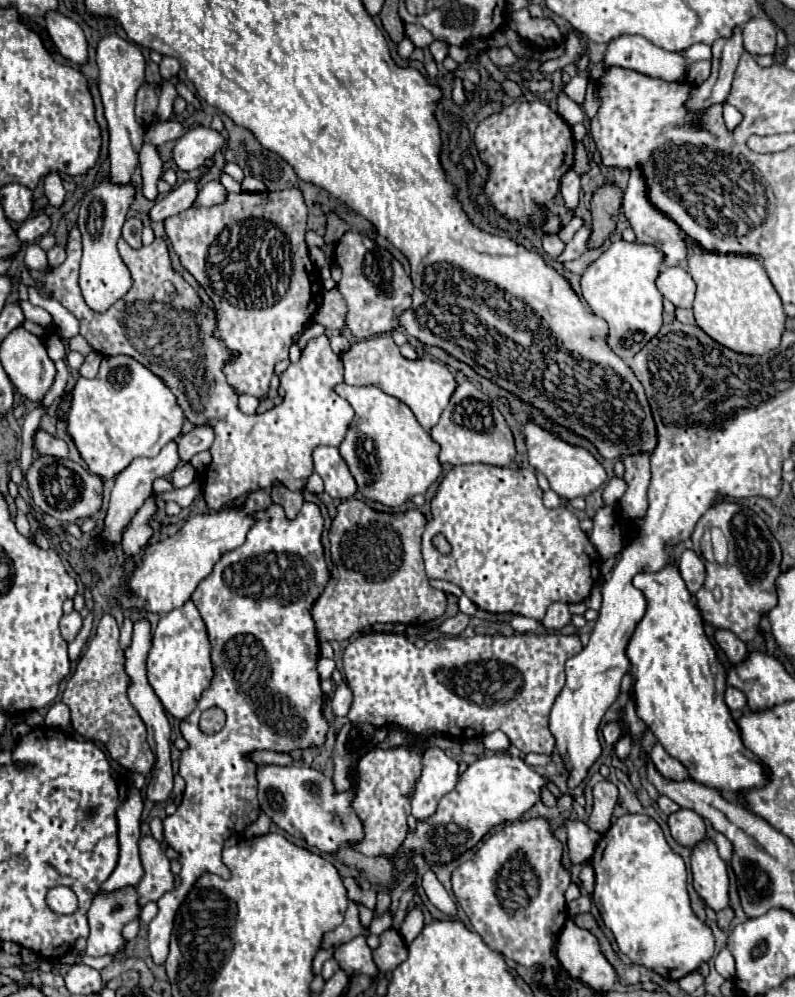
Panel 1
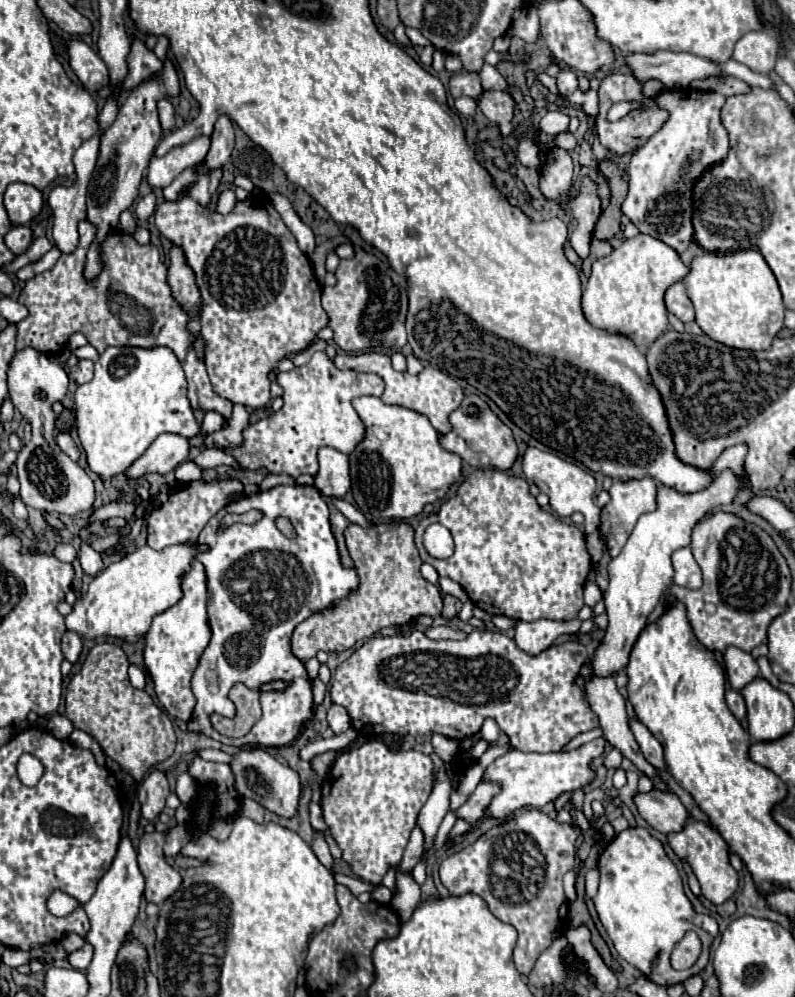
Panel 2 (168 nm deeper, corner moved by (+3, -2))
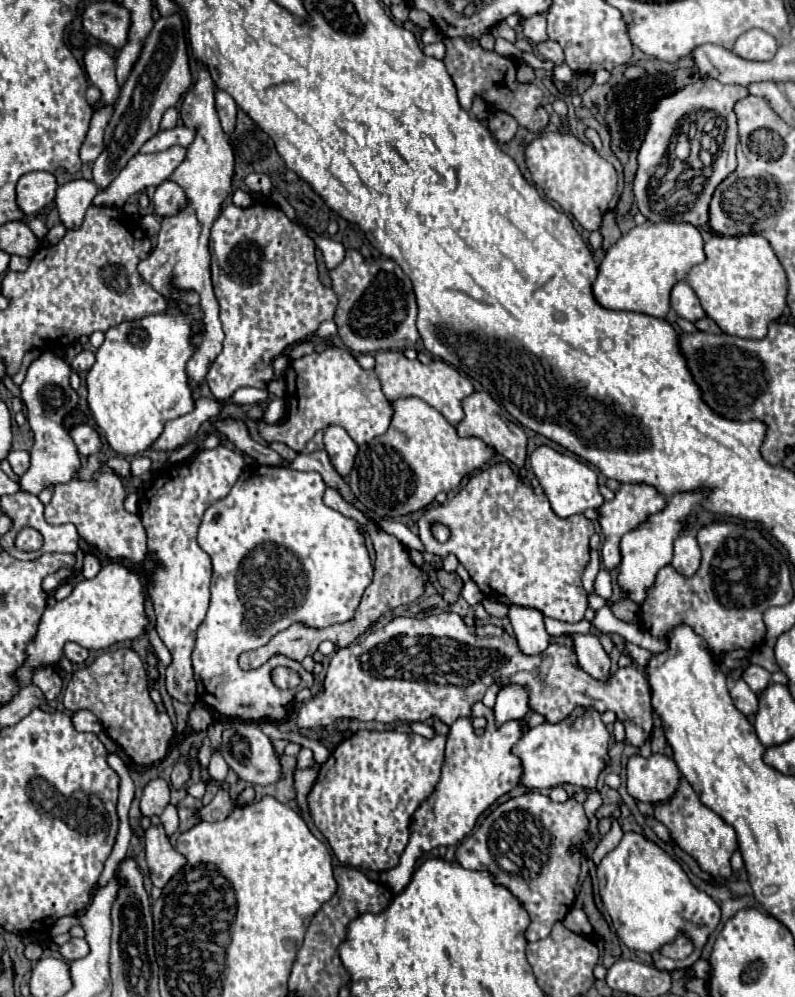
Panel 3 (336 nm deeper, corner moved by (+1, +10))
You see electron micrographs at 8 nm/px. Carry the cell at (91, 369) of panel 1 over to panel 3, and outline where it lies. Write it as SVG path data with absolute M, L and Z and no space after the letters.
M82 350L82 352L76 354L74 360L70 362L72 370L74 370L74 372L80 372L80 374L88 372L88 370L92 368L92 364L94 364L94 354L92 354L90 350Z

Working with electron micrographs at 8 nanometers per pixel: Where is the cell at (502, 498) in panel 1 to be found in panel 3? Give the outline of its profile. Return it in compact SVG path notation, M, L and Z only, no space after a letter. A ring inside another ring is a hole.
M492 464L472 476L450 502L430 506L418 520L418 528L426 552L440 558L456 554L486 598L536 608L544 616L570 624L584 618L588 594L582 586L582 572L590 562L588 540L594 524L584 514L558 518L548 498L536 496L510 466ZM432 522L444 522L450 530L448 542L434 538Z

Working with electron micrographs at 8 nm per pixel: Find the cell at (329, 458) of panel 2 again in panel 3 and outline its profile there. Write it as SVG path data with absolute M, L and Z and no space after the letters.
M328 426L328 430L324 432L324 446L336 472L346 480L358 452L358 444L348 436L342 426Z

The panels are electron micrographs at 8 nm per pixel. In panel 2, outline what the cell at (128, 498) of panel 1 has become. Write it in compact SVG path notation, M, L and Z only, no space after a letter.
M160 434L150 448L126 470L126 480L136 482L146 474L168 474L188 458L188 438L178 434Z

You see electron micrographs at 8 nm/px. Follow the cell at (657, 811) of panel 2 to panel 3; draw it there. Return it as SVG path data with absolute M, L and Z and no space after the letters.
M664 754L644 758L630 756L626 764L628 794L640 802L666 802L680 782L680 770L674 760Z

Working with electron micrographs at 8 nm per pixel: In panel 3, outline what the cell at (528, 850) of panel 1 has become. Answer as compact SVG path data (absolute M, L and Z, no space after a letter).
M530 790L518 798L510 798L508 802L500 804L496 810L492 810L482 824L468 836L456 850L456 862L470 870L488 870L494 874L498 884L504 884L526 908L530 914L530 926L526 930L526 940L536 942L540 938L546 938L554 926L554 922L564 920L568 910L574 902L574 890L580 876L580 856L582 852L570 854L572 844L582 844L582 840L588 834L588 818L584 814L584 808L574 798L568 798L566 802L552 802L548 796L544 796L538 790Z

